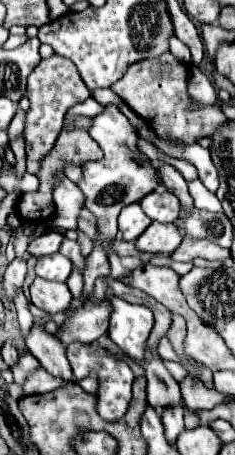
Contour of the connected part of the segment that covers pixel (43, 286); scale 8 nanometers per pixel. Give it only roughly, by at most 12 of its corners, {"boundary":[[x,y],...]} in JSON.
{"boundary":[[31,283],[31,303],[51,315],[67,311],[71,291],[67,283]]}

